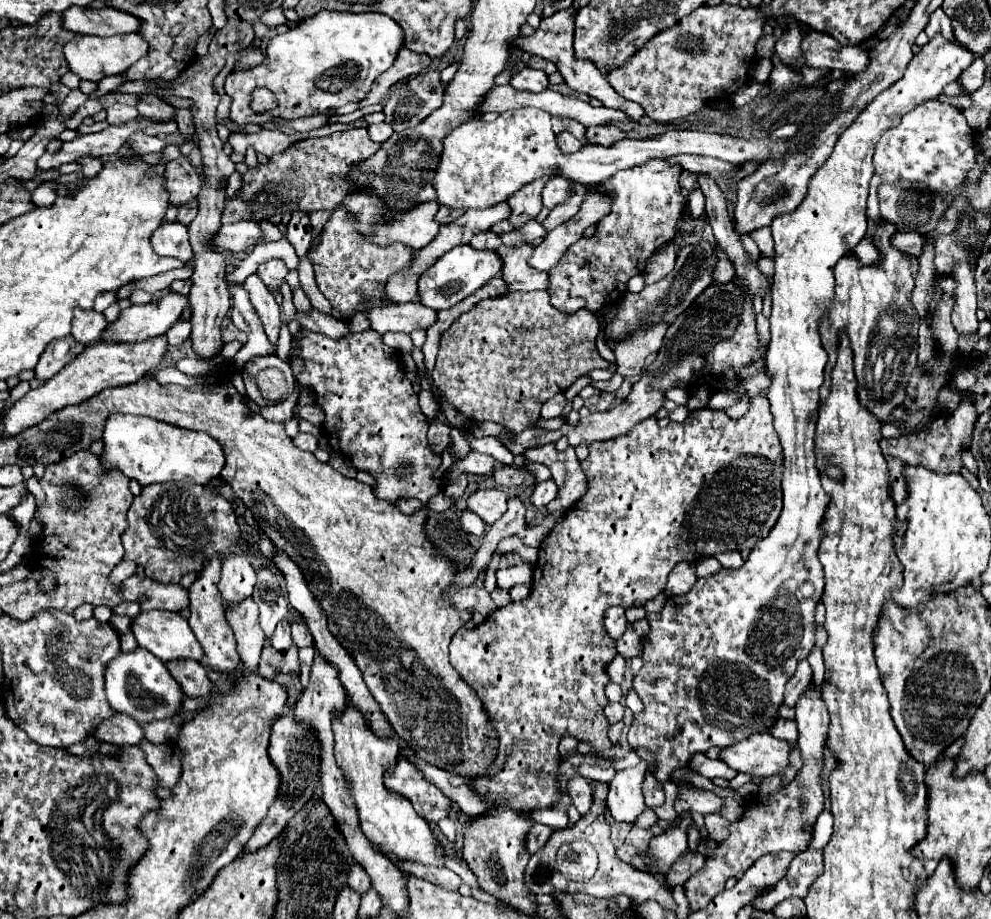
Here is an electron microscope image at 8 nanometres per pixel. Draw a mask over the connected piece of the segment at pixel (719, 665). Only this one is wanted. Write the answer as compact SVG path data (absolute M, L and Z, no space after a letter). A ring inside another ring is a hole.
M934 35L922 49L918 55L914 55L912 63L906 67L906 73L900 81L896 81L894 85L890 85L886 91L882 91L878 97L874 97L874 101L858 115L858 119L840 135L840 139L836 141L836 147L830 155L830 159L816 171L814 179L810 181L808 185L808 195L804 197L804 201L792 211L792 213L786 213L786 215L778 215L772 219L772 237L774 237L774 251L776 251L776 273L774 273L774 285L772 285L772 315L770 315L770 333L772 333L772 339L770 339L770 347L766 351L766 375L770 377L770 389L768 389L768 399L770 399L770 405L772 405L772 415L774 415L774 429L780 437L780 443L782 443L782 455L784 455L784 477L782 477L782 495L784 495L784 509L782 509L782 515L778 519L778 523L774 525L774 531L770 531L770 535L762 541L758 541L754 545L754 549L750 551L750 557L744 561L744 565L736 571L732 569L722 569L718 575L710 575L710 577L702 577L696 581L696 585L690 589L690 593L686 595L678 595L678 597L668 597L666 601L666 607L660 611L660 613L650 613L646 619L650 623L650 633L644 637L644 649L642 649L642 659L644 659L644 665L642 669L636 673L634 677L634 691L638 693L638 697L644 701L644 711L640 715L634 717L632 721L632 727L628 731L628 743L632 749L638 749L638 747L646 747L654 759L654 777L660 781L660 783L666 783L670 781L670 775L682 767L688 765L688 761L692 759L694 753L698 751L706 751L714 745L718 747L730 747L754 733L762 733L766 731L772 721L776 719L778 715L778 707L782 705L782 693L784 693L784 685L786 681L790 679L790 675L794 675L796 671L796 665L800 659L806 659L808 653L812 651L814 647L814 607L816 603L820 601L822 597L822 589L824 589L824 573L822 573L822 565L818 561L818 545L822 541L822 531L820 531L820 521L824 517L824 509L826 505L830 503L830 497L824 493L822 485L820 485L820 473L816 469L816 453L814 453L814 431L816 431L816 413L818 413L818 391L820 391L820 385L824 383L824 367L828 363L828 353L824 351L822 347L822 341L820 341L820 321L822 317L828 313L830 305L834 303L834 265L838 263L838 259L842 255L846 255L848 251L852 251L866 235L866 229L868 229L868 217L866 217L866 199L868 199L868 187L870 187L870 179L874 175L874 165L872 165L872 155L874 155L874 147L878 143L878 139L892 127L896 127L900 121L902 121L902 115L910 113L914 107L922 105L924 101L930 101L930 99L936 99L938 95L942 95L944 87L954 83L962 71L974 61L974 53L964 47L962 43L958 43L956 39L954 41L948 41L944 35ZM804 583L810 583L814 587L814 593L812 595L800 595L800 589Z

